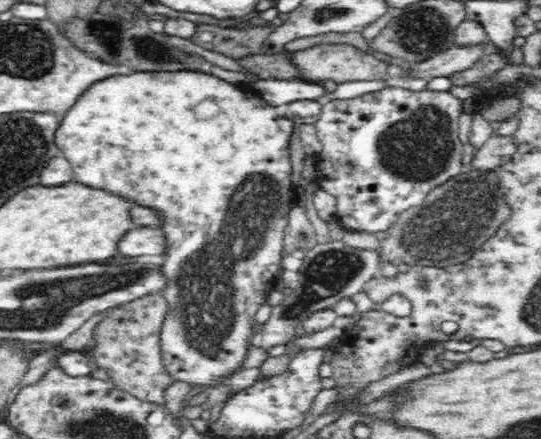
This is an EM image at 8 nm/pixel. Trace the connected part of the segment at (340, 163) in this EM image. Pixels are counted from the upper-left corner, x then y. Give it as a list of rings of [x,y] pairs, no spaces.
[[[387,87],[385,90],[356,98],[324,101],[322,108],[322,117],[315,123],[315,126],[317,137],[323,148],[320,152],[320,162],[316,162],[317,171],[313,181],[319,185],[322,191],[336,199],[336,218],[344,228],[348,228],[348,231],[388,232],[402,212],[421,205],[422,201],[436,186],[441,186],[455,174],[465,171],[461,162],[463,143],[458,138],[459,117],[463,113],[462,100],[453,96],[450,92],[433,92],[430,90],[412,92],[412,90]]]

